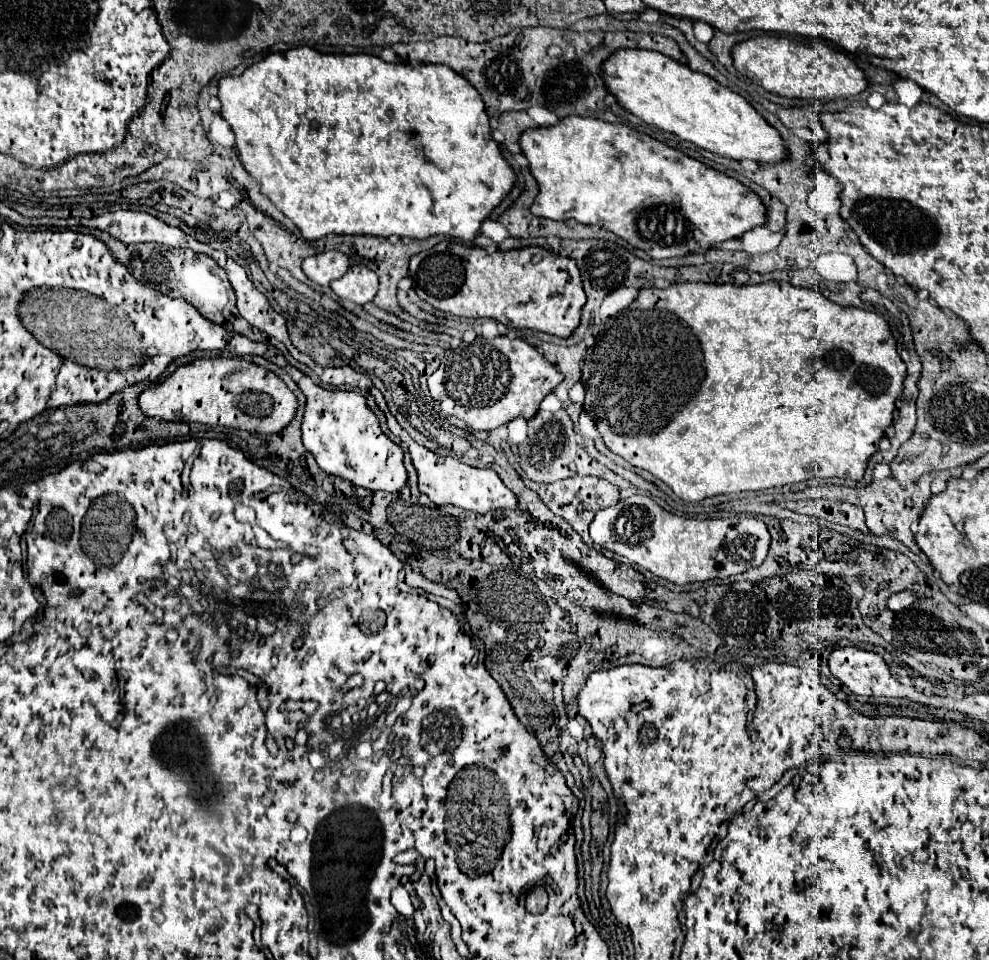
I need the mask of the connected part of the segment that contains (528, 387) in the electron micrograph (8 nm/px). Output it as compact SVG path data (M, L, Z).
M477 336L475 342L461 344L457 350L445 352L441 366L429 376L429 392L433 400L439 402L441 412L461 418L473 430L491 430L511 422L517 416L523 416L527 420L533 418L533 414L537 414L539 410L541 400L555 390L561 378L563 378L561 372L545 356L541 356L535 346L527 344L525 340L521 338L509 340L507 336L497 336L487 340L483 336Z

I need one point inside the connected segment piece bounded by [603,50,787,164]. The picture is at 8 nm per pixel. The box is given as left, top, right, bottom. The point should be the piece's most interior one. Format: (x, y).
(667, 94)

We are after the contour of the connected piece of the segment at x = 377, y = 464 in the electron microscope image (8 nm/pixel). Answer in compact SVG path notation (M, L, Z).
M304 376L298 382L299 388L306 395L301 432L303 446L315 456L317 464L325 472L341 476L355 486L387 492L401 490L401 486L407 482L403 450L383 434L379 420L367 406L365 398L351 390L327 390L309 382L309 376Z

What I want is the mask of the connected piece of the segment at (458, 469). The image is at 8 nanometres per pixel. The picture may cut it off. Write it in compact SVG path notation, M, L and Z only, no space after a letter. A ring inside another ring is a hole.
M397 420L395 422L387 422L391 432L395 436L399 436L407 448L409 448L409 454L411 454L411 462L413 466L417 468L417 486L423 494L427 494L435 504L453 504L453 506L459 506L463 510L469 510L469 512L479 512L479 514L485 514L485 512L491 512L495 508L511 508L515 510L517 508L517 498L515 494L501 482L501 478L497 476L497 472L493 470L485 470L485 468L473 468L473 466L467 466L463 464L459 458L453 458L453 456L441 456L421 444L417 444L399 424Z

